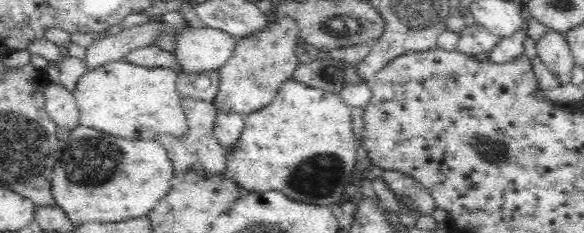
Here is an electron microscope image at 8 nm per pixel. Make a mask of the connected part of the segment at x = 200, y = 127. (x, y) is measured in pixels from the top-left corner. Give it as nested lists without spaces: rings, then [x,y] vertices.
[[[181,98],[181,104],[188,120],[189,132],[181,137],[159,134],[156,138],[167,149],[175,172],[185,173],[189,166],[201,166],[206,176],[224,174],[227,169],[228,150],[214,136],[215,118],[219,112],[215,103],[197,98]]]

